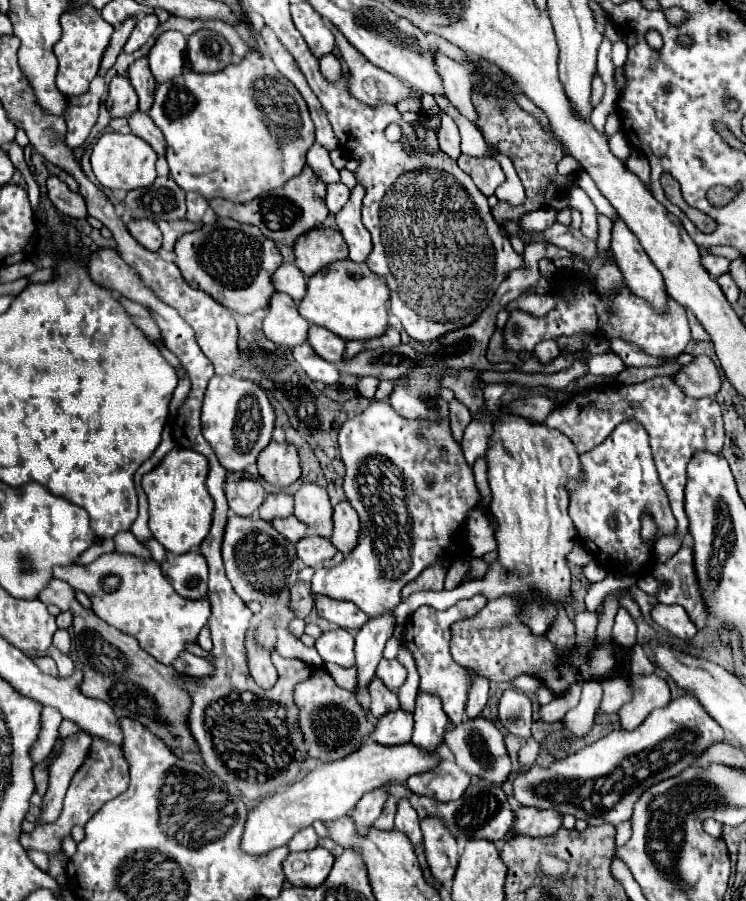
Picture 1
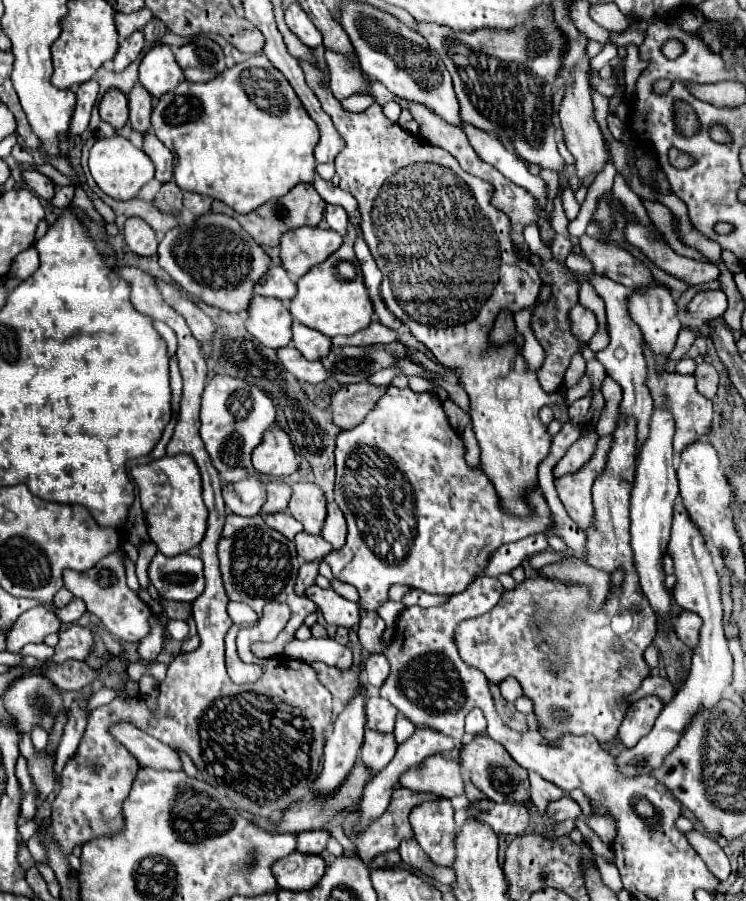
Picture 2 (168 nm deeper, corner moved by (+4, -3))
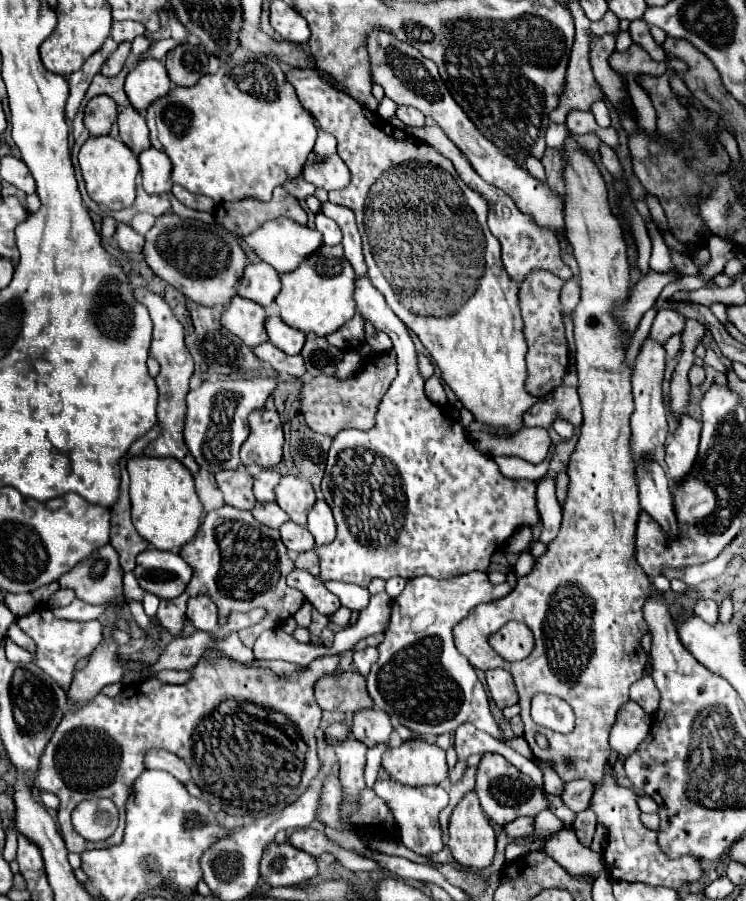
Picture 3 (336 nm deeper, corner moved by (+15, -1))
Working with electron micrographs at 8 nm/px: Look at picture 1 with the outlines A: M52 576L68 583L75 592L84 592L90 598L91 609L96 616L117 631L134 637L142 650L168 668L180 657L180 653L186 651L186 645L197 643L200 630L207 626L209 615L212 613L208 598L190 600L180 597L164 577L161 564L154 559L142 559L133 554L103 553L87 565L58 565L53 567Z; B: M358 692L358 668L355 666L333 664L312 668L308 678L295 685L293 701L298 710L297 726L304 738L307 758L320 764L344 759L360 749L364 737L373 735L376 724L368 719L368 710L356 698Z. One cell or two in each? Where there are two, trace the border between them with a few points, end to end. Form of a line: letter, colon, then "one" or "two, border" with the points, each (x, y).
A: one
B: two, border (328, 667), (329, 674), (337, 684), (356, 694)

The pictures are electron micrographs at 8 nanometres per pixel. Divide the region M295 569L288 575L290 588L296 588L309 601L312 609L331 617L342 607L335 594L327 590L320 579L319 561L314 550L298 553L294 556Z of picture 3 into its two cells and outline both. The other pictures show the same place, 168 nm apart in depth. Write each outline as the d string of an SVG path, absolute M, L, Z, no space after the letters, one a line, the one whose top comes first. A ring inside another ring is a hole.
M314 550L295 554L294 565L297 569L311 573L314 578L320 578L319 561Z
M293 569L288 575L287 583L290 588L296 588L309 601L312 609L331 617L342 607L335 594L327 590L320 578L314 578L311 573L301 569Z

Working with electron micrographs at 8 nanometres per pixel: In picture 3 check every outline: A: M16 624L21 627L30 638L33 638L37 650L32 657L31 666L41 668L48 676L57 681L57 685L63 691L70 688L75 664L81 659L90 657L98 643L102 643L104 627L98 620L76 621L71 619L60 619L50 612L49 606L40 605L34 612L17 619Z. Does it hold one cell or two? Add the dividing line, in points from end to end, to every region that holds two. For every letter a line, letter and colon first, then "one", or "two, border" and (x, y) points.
A: one

